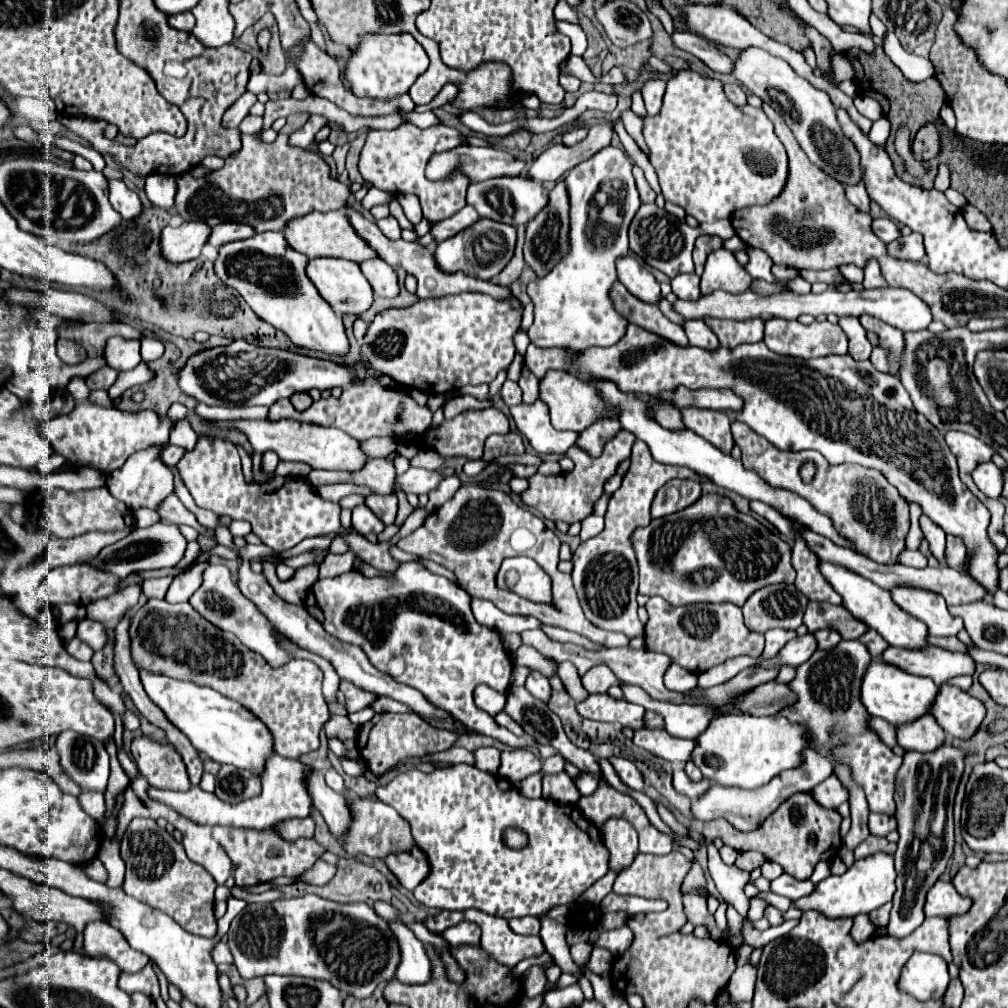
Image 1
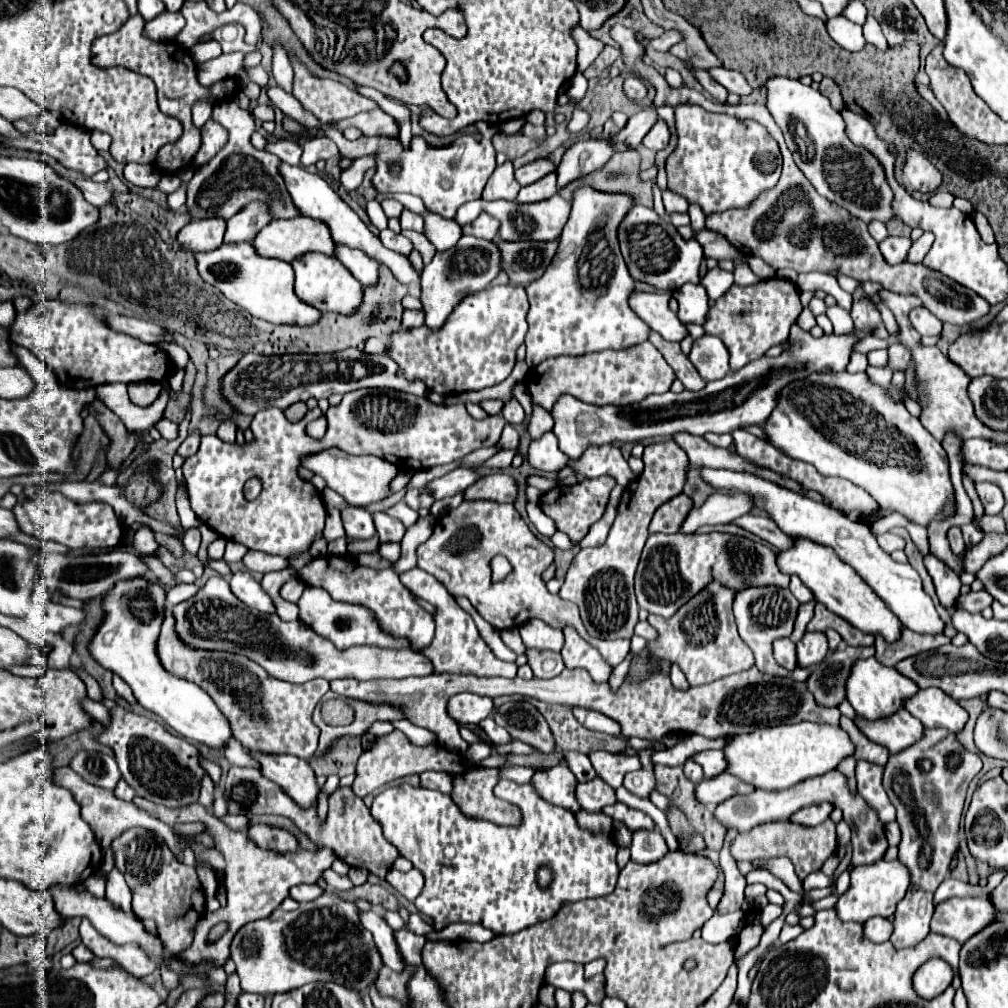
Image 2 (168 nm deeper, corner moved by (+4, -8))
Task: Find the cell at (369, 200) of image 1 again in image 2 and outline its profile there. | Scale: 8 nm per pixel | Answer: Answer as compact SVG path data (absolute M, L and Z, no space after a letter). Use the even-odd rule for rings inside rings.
M384 198L382 202L382 210L384 210L384 214L388 216L388 218L394 218L394 216L400 216L400 212L402 212L402 204L398 202L398 200L394 200L394 198Z

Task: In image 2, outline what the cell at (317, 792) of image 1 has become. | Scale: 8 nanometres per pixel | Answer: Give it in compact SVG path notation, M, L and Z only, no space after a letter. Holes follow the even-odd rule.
M254 754L254 758L262 764L262 774L276 782L292 800L298 802L298 806L316 806L320 788L316 784L316 774L306 760L274 754Z

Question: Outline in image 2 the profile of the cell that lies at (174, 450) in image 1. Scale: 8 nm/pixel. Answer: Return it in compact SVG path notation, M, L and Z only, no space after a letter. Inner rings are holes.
M194 432L194 434L190 434L190 436L180 444L178 454L180 454L182 458L190 458L192 454L196 454L198 444L200 444L200 434L198 434L198 432Z

